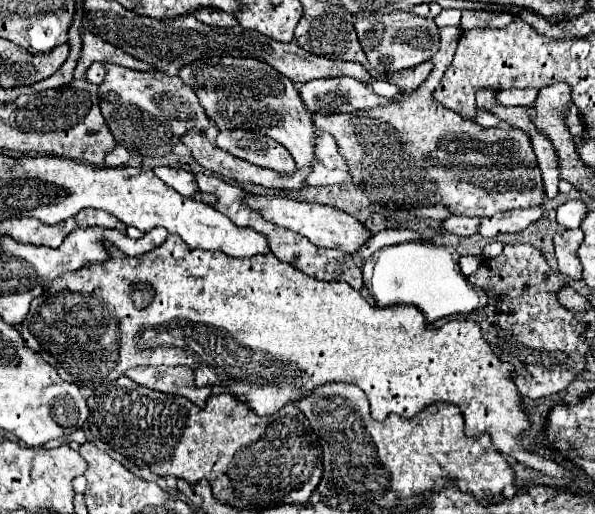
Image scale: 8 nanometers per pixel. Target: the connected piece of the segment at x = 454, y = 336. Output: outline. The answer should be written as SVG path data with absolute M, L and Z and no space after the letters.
M169 235L167 241L159 249L153 249L151 253L145 253L143 257L129 257L129 255L123 255L123 251L119 251L119 249L111 249L111 261L107 261L107 265L89 265L87 269L79 269L75 273L65 273L63 277L57 277L55 285L51 285L51 289L47 289L47 293L43 293L43 297L37 297L31 303L29 315L23 321L21 337L31 351L39 353L47 363L57 367L63 381L77 383L79 387L97 387L97 385L111 383L119 375L125 375L127 369L139 367L139 365L151 365L151 367L185 365L185 367L193 369L197 387L207 387L207 385L227 387L237 399L243 399L249 405L249 409L253 409L257 415L273 415L281 407L285 407L289 403L297 403L299 399L307 397L317 387L327 385L327 383L339 383L339 381L341 383L353 383L353 385L363 389L363 393L367 395L367 399L371 403L371 417L375 421L385 421L391 413L397 413L405 419L413 419L425 407L429 407L433 403L451 403L451 405L461 407L461 413L465 417L464 432L466 436L479 437L479 435L489 433L493 447L503 455L507 455L507 453L513 455L521 465L535 469L539 473L545 473L553 479L577 479L573 475L573 471L559 465L553 457L533 453L533 451L525 449L521 445L525 433L531 429L531 419L523 409L521 395L519 395L517 385L513 381L513 369L515 367L511 363L501 361L495 355L493 347L483 339L481 327L475 321L449 321L441 329L427 329L427 323L423 321L423 313L419 313L419 309L415 309L413 305L399 305L399 307L395 305L395 309L383 309L383 307L375 307L375 305L371 307L361 297L361 293L357 289L353 289L351 285L341 283L341 281L329 281L327 283L327 281L317 281L313 277L307 277L305 273L299 273L299 269L279 261L273 253L237 259L237 257L229 257L225 253L191 249L191 247L187 247L185 241L179 241L179 237L175 237L175 235Z

